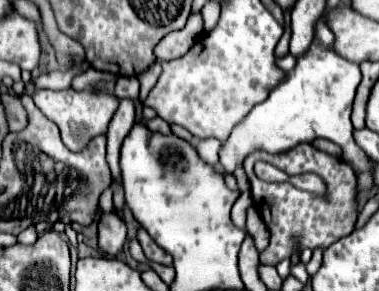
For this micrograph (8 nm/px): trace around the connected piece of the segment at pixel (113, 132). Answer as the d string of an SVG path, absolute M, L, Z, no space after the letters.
M120 100L120 108L116 110L108 130L106 130L106 140L108 140L108 166L112 172L112 182L122 184L120 176L120 148L122 140L128 136L128 132L134 126L134 102L132 100Z

